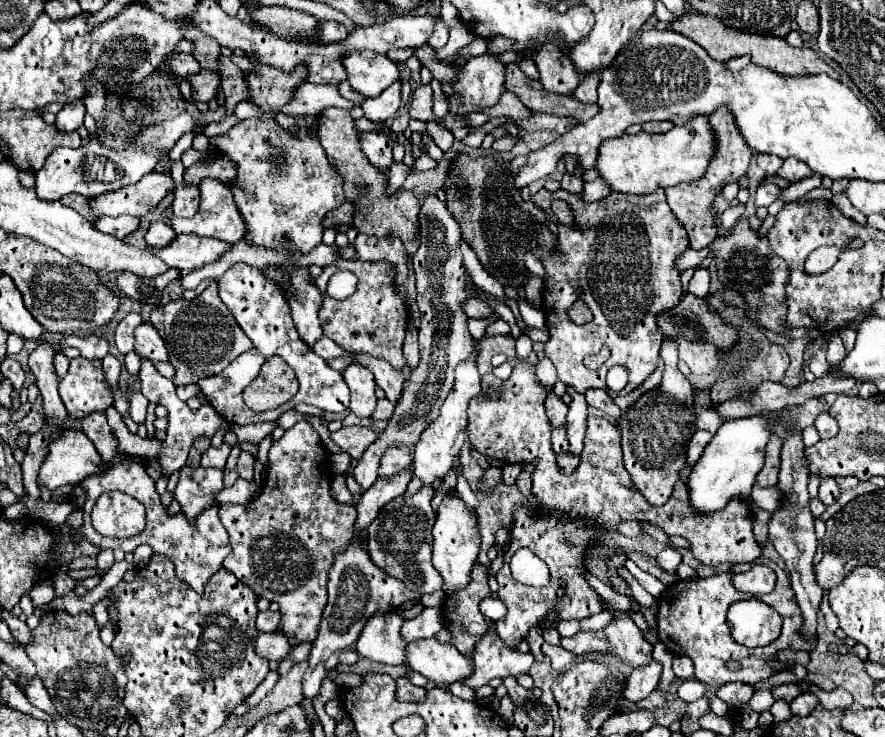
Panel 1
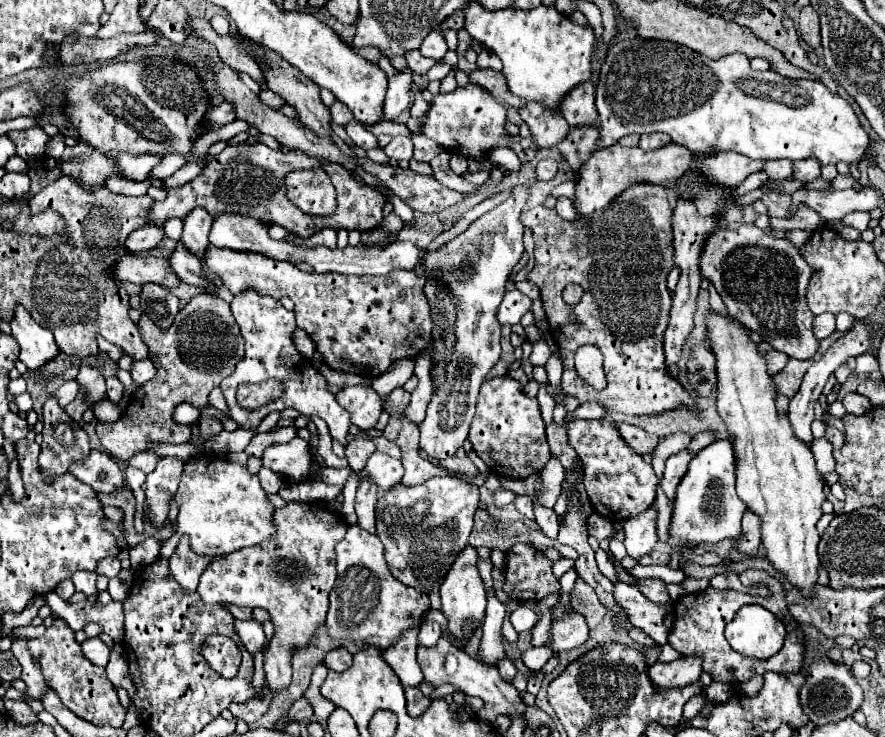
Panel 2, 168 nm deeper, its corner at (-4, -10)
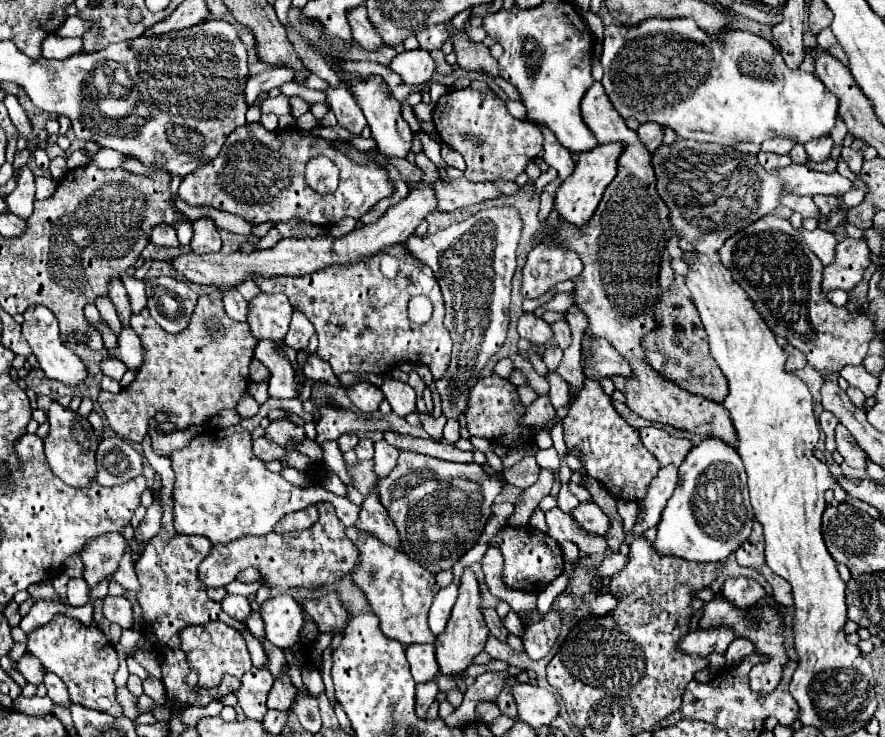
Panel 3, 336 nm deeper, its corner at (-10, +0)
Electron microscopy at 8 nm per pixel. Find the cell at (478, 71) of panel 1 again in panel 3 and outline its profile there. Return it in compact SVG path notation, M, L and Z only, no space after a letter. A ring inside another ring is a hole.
M478 80L468 88L446 92L438 100L434 114L434 126L440 138L464 156L464 176L472 182L488 182L496 178L514 180L524 172L526 162L542 152L544 138L538 126L512 118L506 110L506 102L490 90L480 90Z

